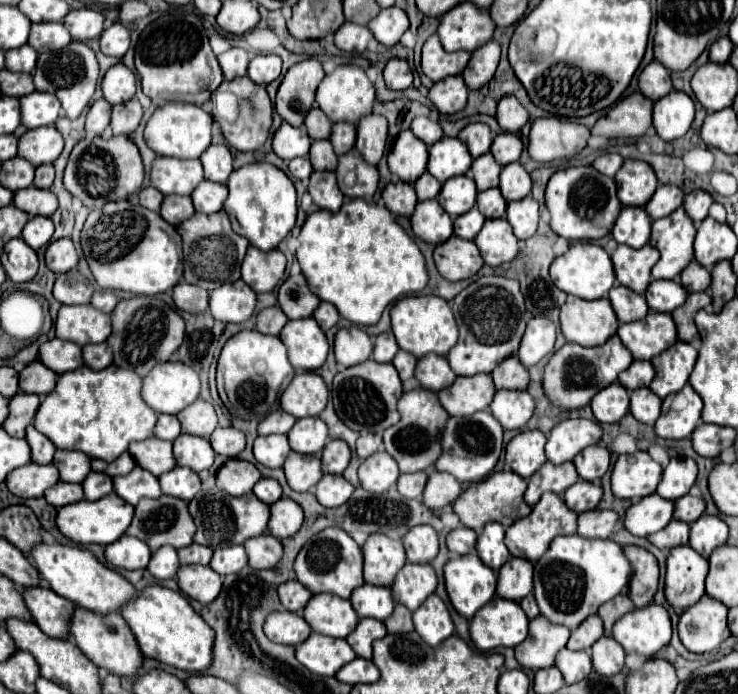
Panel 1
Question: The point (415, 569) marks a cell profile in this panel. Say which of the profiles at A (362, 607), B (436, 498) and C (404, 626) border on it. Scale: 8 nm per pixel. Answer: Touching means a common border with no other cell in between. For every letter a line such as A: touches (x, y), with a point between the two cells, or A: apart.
A: touches (392, 595)
B: apart
C: touches (405, 606)

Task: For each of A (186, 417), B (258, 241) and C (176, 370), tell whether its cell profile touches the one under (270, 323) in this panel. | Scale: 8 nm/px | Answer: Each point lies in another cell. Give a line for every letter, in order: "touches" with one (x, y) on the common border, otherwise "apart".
A: apart
B: apart
C: apart

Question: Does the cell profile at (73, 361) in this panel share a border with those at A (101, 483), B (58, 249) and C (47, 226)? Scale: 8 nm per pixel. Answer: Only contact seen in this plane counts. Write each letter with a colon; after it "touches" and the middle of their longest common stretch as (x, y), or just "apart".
A: apart
B: apart
C: apart

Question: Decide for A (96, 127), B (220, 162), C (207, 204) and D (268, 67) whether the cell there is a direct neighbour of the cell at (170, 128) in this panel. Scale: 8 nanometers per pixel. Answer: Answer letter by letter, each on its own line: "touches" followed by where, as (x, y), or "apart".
A: apart
B: touches (204, 150)
C: apart
D: apart

